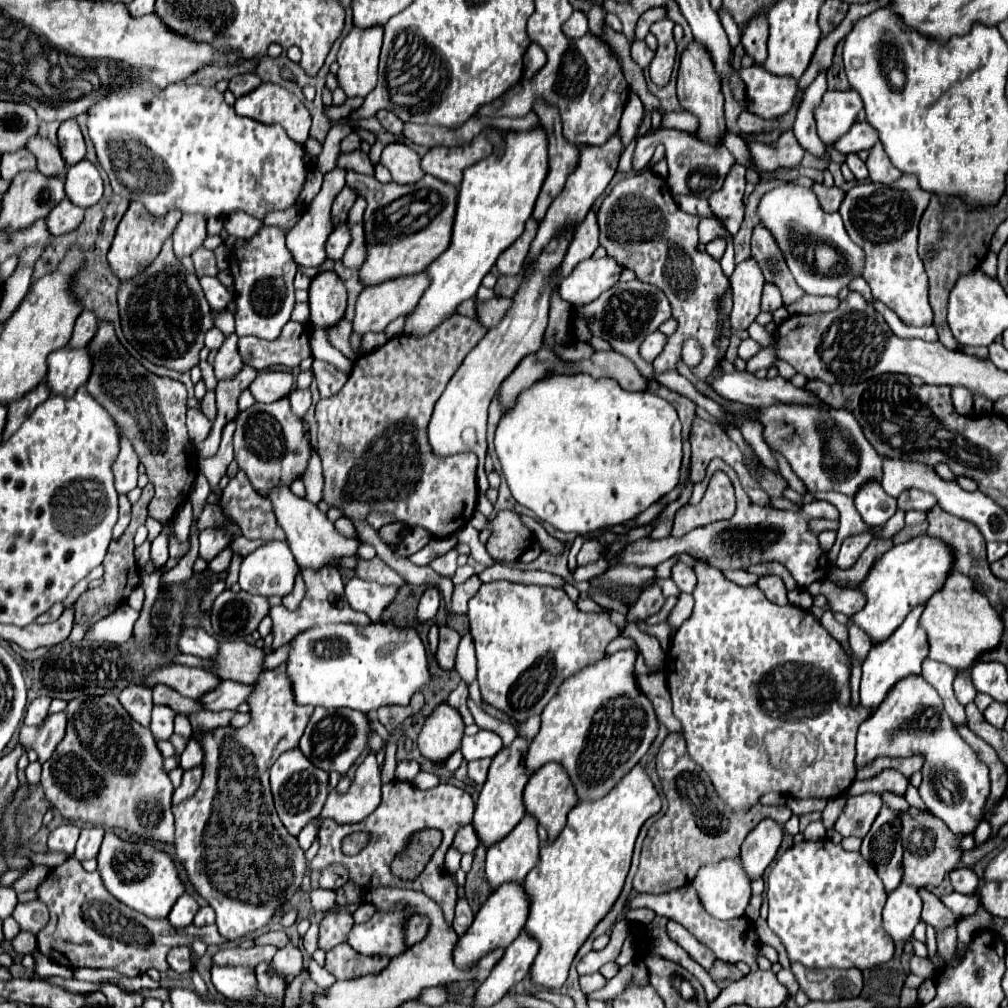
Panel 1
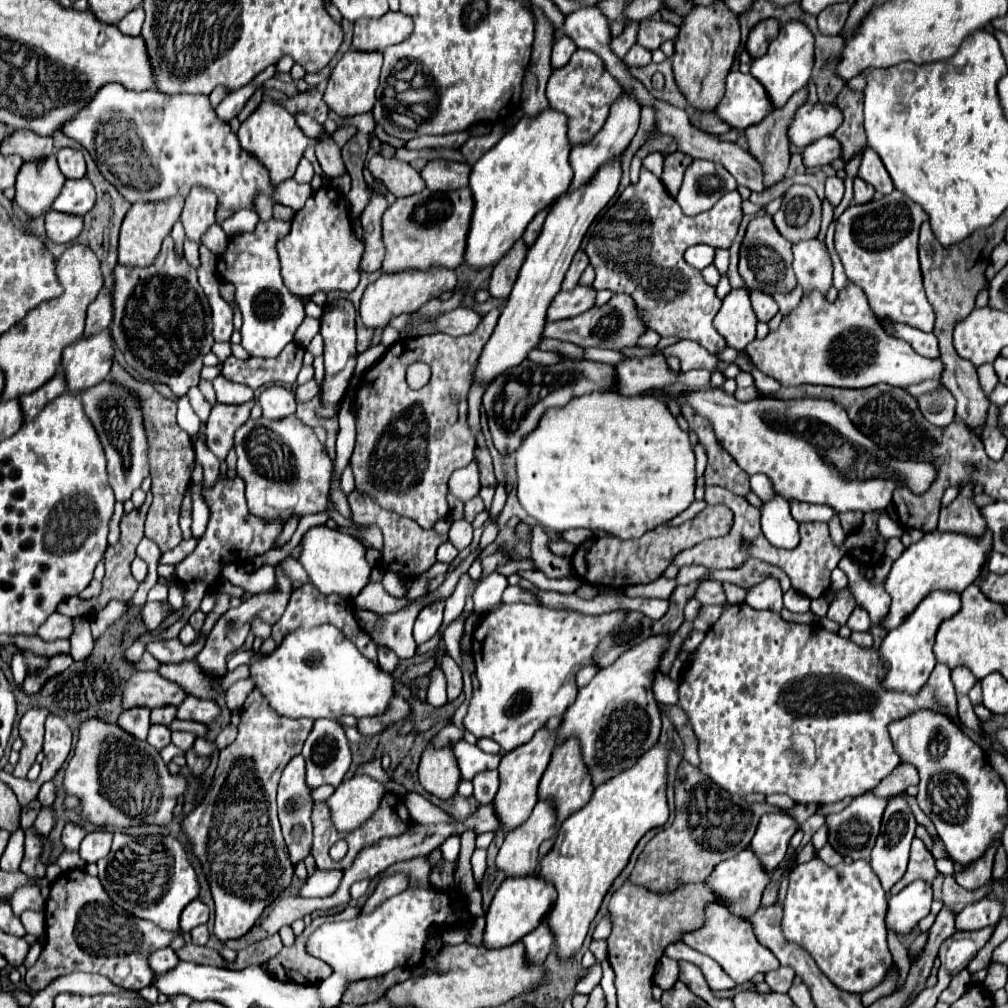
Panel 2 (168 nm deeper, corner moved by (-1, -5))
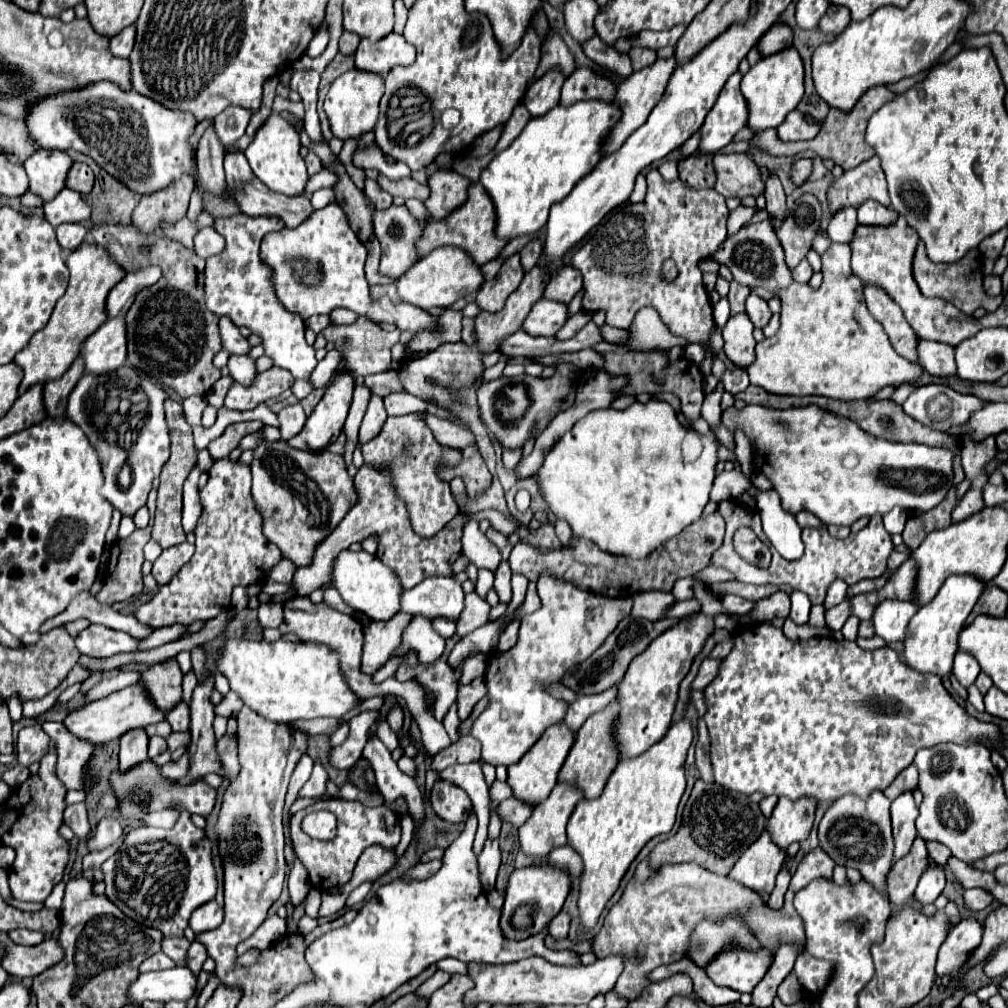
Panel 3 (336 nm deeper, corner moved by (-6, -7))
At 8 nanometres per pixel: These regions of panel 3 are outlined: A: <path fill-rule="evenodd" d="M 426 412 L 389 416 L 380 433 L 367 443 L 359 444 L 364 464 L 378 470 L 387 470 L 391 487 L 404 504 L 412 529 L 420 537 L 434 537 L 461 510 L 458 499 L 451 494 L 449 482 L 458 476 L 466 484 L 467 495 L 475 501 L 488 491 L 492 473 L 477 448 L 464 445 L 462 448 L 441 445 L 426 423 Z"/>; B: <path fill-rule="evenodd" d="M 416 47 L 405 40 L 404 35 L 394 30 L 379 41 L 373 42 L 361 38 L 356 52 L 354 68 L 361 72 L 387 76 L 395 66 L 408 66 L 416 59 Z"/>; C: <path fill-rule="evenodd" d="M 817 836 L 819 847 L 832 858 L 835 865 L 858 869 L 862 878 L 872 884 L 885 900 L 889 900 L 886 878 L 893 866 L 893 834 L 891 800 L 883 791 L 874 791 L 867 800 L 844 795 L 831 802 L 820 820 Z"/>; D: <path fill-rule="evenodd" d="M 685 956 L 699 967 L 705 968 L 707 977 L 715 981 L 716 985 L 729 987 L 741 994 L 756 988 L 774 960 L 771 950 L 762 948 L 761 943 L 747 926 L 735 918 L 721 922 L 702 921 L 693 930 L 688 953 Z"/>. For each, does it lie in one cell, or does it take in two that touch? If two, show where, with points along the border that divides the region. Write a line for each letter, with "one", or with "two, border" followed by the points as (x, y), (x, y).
A: two, border (461, 448), (462, 458), (454, 466), (444, 467), (438, 473), (448, 482)
B: one
C: one
D: two, border (761, 948), (752, 949), (740, 945), (728, 945), (718, 952), (705, 968)

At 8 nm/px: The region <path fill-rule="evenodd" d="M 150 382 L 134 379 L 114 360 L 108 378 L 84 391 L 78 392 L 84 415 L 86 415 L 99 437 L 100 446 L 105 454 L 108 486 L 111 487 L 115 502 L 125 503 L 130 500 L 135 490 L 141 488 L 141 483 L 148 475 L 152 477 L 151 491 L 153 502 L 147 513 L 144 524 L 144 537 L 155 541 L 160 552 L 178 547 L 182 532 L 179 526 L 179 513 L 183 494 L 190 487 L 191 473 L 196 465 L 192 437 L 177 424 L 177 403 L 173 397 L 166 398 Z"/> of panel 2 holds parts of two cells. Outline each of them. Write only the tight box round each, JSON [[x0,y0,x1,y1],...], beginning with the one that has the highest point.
[[108,360,196,552],[77,378,150,503]]

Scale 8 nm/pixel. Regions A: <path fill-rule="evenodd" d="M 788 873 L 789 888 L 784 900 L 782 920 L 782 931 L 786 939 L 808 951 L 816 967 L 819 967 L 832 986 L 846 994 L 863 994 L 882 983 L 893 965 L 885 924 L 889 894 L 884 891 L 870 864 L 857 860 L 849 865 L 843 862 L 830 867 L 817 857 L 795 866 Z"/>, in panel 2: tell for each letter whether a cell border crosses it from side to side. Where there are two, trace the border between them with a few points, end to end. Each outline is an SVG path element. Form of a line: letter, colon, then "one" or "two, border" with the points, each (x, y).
A: one

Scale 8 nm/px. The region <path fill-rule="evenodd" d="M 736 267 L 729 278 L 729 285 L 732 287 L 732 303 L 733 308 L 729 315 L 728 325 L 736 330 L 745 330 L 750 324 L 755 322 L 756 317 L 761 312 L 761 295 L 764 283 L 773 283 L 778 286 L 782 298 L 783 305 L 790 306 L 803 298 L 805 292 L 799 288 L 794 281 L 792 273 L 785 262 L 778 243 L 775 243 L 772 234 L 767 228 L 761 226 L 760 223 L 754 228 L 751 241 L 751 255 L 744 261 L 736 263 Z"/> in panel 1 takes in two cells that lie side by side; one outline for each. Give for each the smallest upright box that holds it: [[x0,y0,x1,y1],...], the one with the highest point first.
[[751,223,805,305],[728,255,765,330]]

